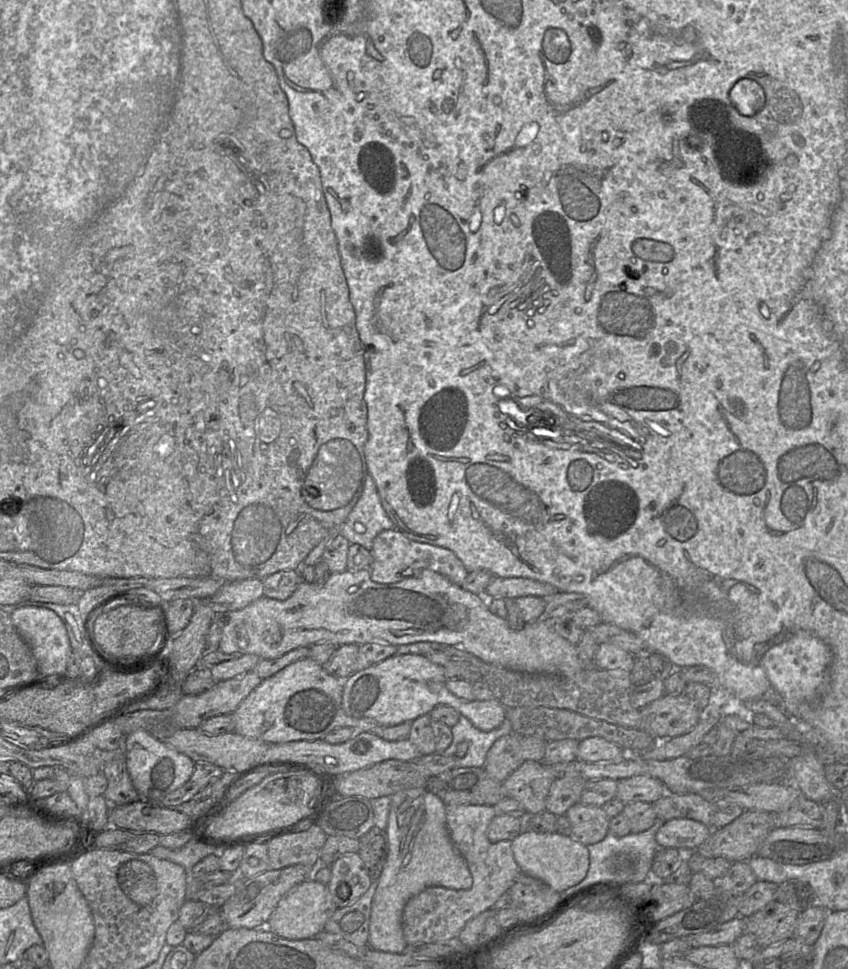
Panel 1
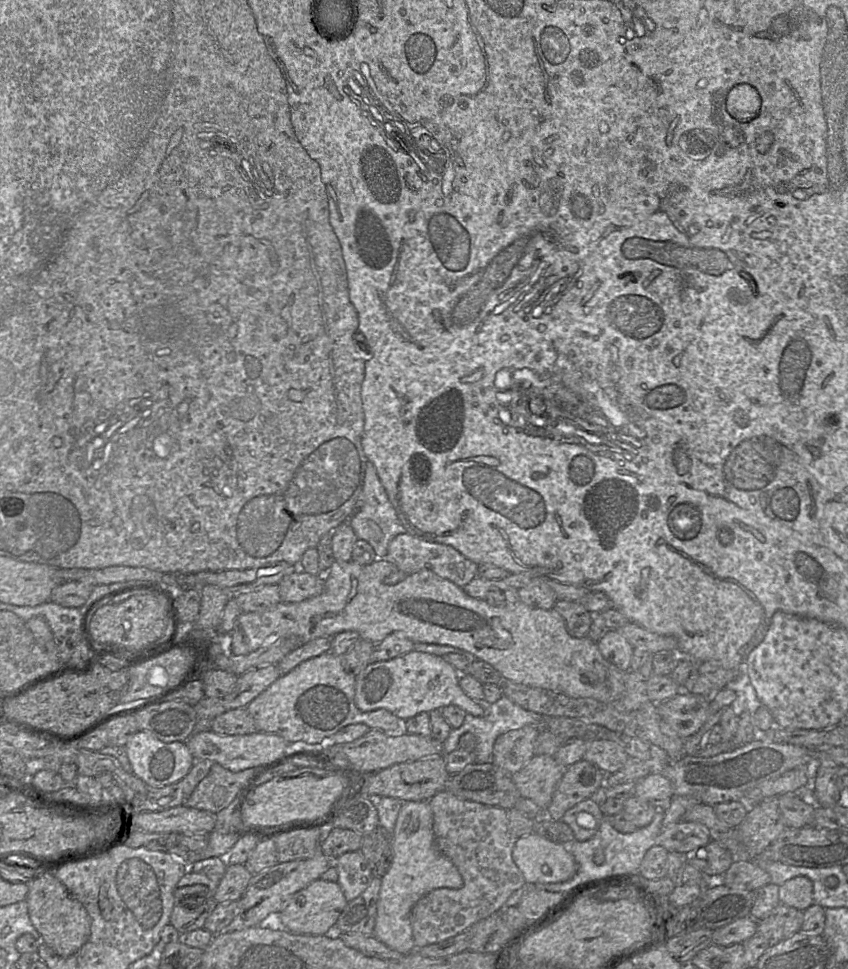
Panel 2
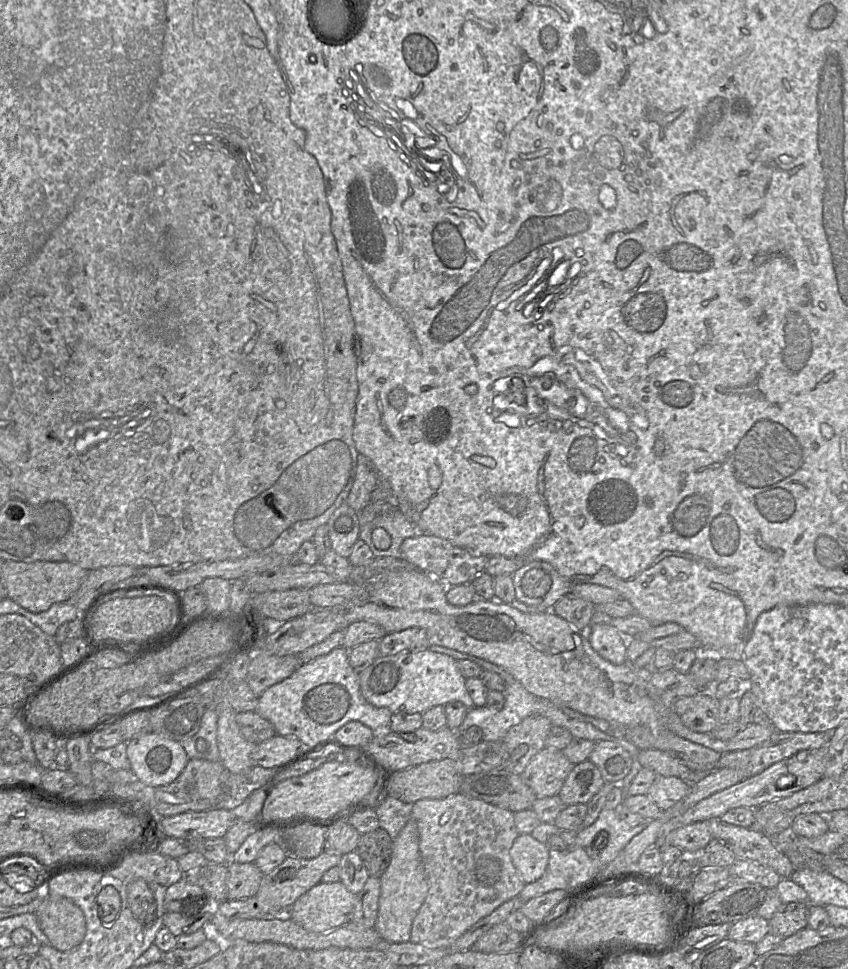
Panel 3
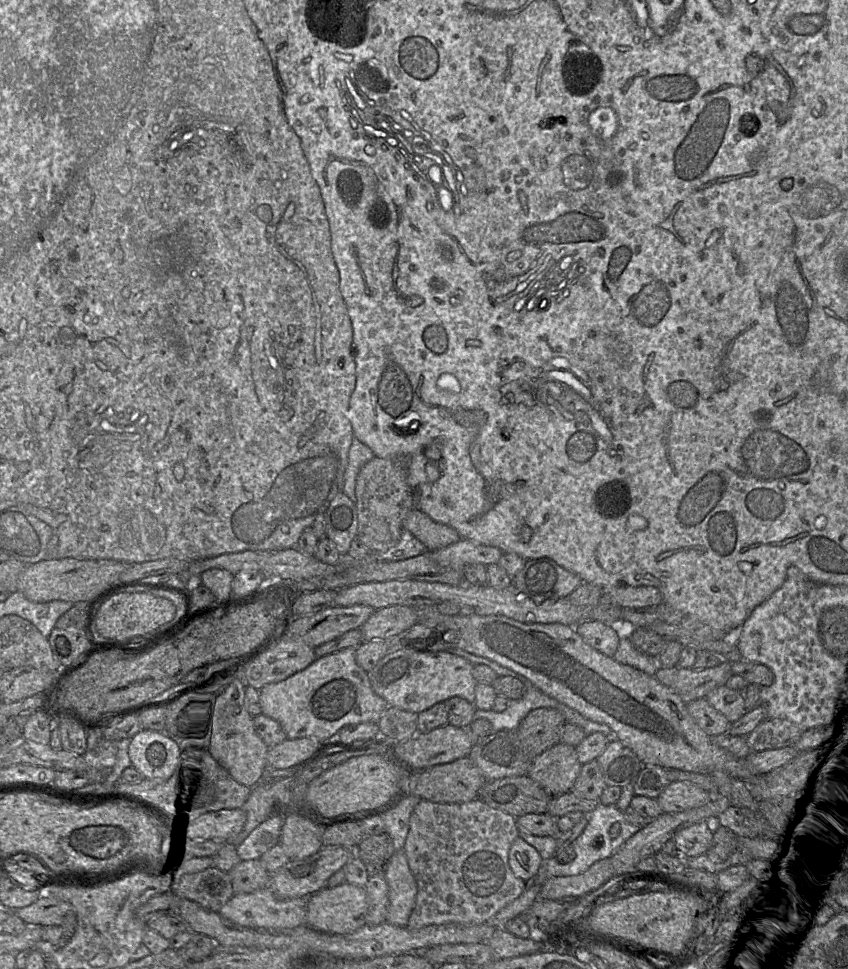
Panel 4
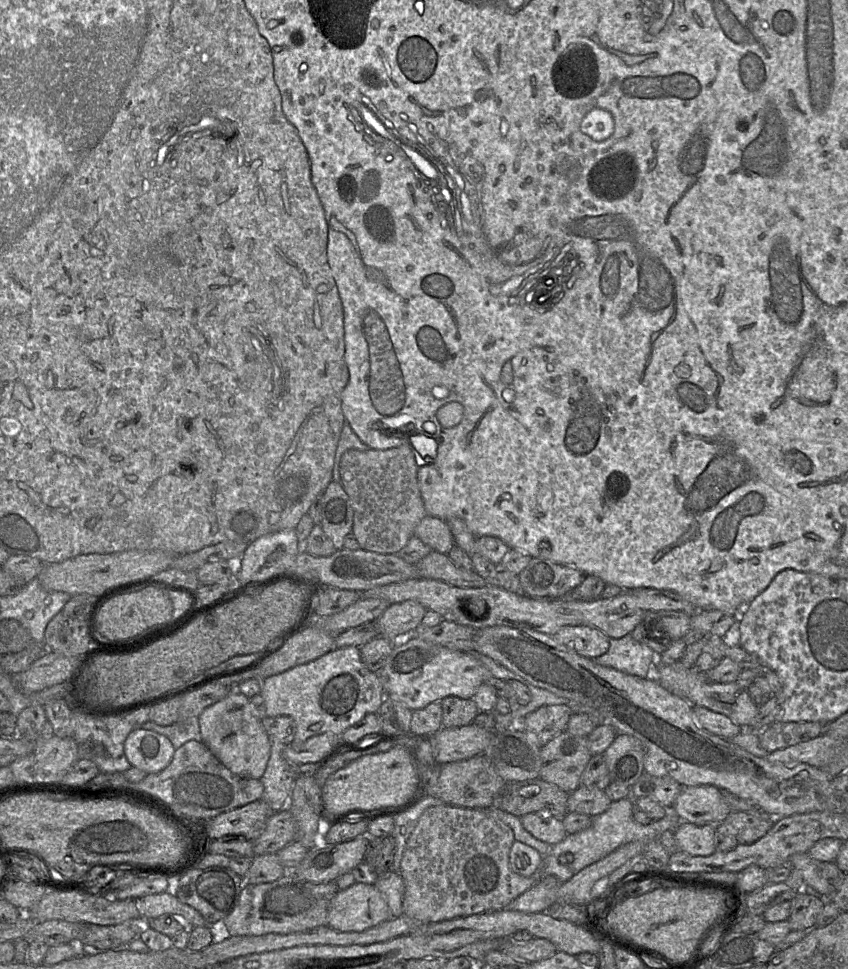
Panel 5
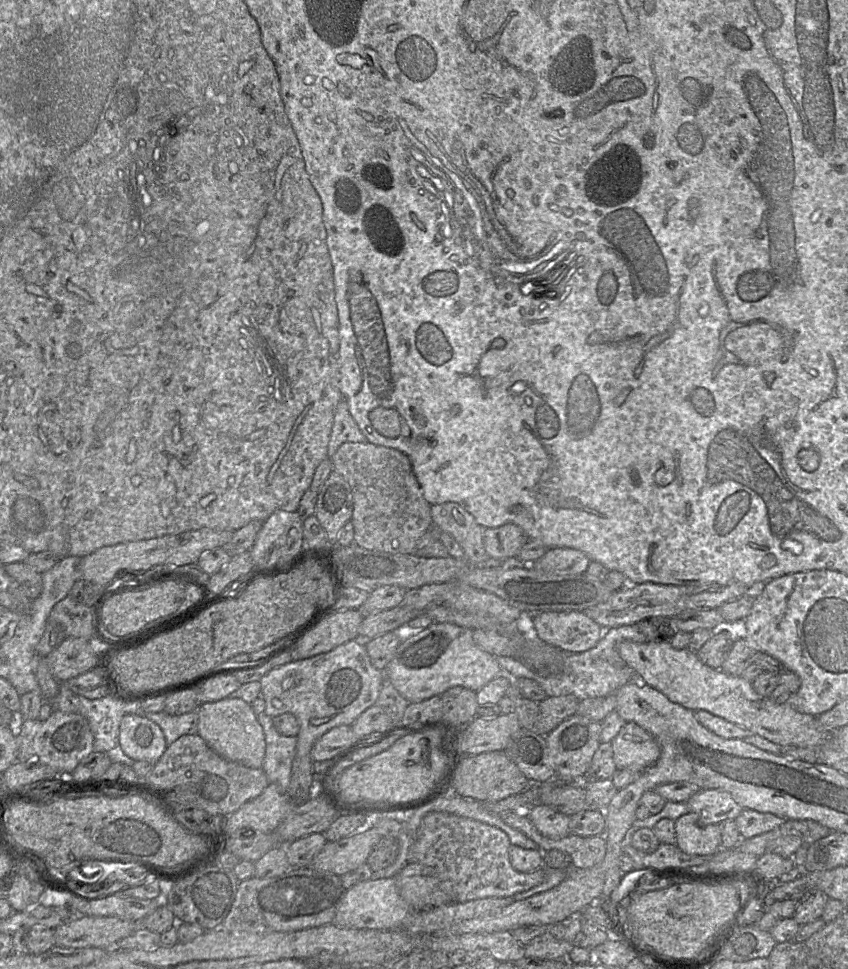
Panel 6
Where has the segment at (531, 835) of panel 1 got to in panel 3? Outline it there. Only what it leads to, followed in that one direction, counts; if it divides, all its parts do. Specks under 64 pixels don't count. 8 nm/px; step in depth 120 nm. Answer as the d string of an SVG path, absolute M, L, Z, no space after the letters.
M519 834L511 849L510 857L517 874L525 884L540 879L549 861L549 847L530 834Z

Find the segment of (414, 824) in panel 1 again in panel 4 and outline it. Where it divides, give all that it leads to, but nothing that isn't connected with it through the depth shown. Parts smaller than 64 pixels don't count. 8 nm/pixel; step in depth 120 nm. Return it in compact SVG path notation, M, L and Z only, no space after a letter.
M403 849L393 853L384 878L389 888L387 923L407 927L418 889Z

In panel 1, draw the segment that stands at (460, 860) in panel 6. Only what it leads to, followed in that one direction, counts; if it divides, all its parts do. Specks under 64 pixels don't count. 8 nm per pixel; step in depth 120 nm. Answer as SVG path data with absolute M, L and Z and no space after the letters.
M446 806L450 839L466 860L473 884L464 890L428 887L411 897L402 915L403 935L408 946L456 940L465 924L490 909L522 873L514 859L511 841L491 842L487 836L487 828L495 816L497 813L493 806Z

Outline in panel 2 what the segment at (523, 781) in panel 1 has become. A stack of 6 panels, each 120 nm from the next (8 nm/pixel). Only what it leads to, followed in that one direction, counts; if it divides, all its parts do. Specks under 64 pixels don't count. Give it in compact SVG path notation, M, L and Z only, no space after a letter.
M534 755L520 771L512 775L512 780L521 797L547 809L564 769L553 756Z

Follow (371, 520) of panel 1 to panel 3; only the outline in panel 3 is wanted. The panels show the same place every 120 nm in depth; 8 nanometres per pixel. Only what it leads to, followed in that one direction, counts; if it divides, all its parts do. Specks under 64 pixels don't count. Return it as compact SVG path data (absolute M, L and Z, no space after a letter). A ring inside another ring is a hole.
M397 508L390 514L376 516L370 523L360 526L359 539L364 541L373 555L377 557L401 558L400 546L406 538L418 534L416 527L411 524L405 515ZM376 528L383 528L391 538L388 549L380 550L372 542L372 532Z

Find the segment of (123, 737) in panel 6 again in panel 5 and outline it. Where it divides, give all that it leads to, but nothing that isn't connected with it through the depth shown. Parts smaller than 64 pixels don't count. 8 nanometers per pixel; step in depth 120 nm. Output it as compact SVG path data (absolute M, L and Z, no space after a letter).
M140 726L135 727L124 742L124 753L130 765L147 774L165 769L175 750L166 736Z

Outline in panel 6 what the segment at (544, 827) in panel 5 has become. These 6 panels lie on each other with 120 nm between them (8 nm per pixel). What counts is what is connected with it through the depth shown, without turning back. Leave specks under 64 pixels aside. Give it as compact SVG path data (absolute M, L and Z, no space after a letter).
M535 803L524 812L537 830L545 837L560 839L570 834L570 816L550 806Z

